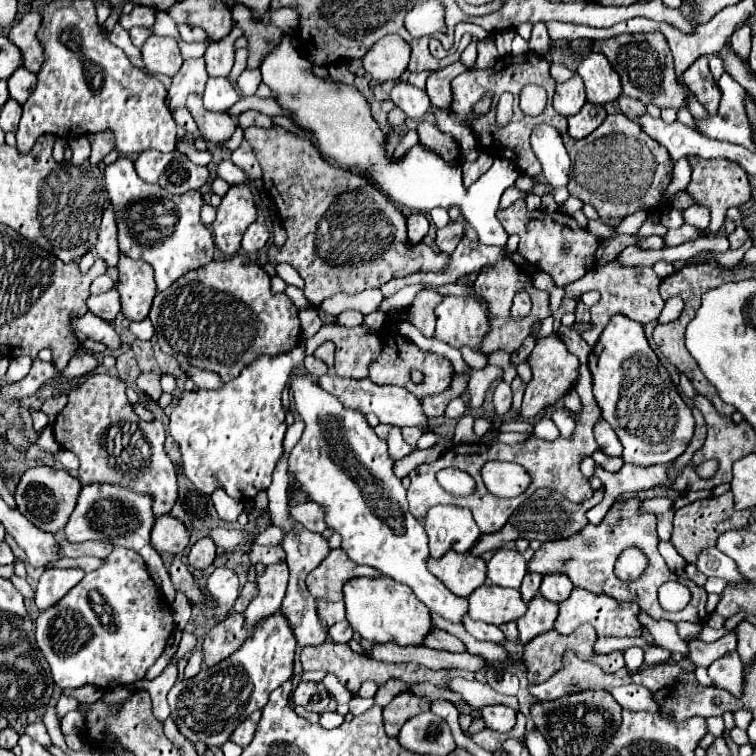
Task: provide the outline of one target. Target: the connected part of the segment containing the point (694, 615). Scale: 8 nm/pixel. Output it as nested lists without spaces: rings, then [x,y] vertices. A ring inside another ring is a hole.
[[[628,499],[622,503],[614,503],[614,507],[608,511],[606,519],[602,525],[590,525],[582,535],[574,535],[566,541],[546,541],[542,547],[534,553],[532,561],[528,563],[528,571],[548,575],[548,573],[564,573],[570,577],[570,581],[582,589],[594,591],[594,593],[606,593],[618,601],[636,601],[640,603],[640,609],[648,611],[650,617],[654,619],[668,619],[668,621],[690,621],[690,623],[700,623],[706,619],[706,597],[708,593],[704,587],[694,585],[692,581],[688,583],[688,589],[692,593],[690,603],[684,607],[684,611],[678,613],[668,613],[660,607],[658,603],[658,587],[666,583],[668,579],[678,579],[668,567],[662,555],[658,553],[658,533],[656,533],[656,517],[654,515],[638,515],[640,501],[638,499]],[[626,547],[640,547],[642,553],[648,557],[648,567],[644,569],[642,577],[636,581],[622,581],[614,575],[614,565],[620,553]]]

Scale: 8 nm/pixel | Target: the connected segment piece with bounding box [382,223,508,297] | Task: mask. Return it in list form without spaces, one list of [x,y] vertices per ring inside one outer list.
[[[466,223],[466,231],[462,241],[458,243],[456,251],[450,255],[450,261],[444,271],[438,273],[415,273],[400,279],[392,279],[388,285],[382,287],[384,297],[394,295],[398,289],[412,285],[412,283],[430,283],[430,285],[444,285],[444,283],[454,283],[458,277],[466,273],[478,273],[482,267],[496,263],[498,259],[508,257],[502,249],[498,247],[488,247],[478,241],[478,235],[474,229]]]

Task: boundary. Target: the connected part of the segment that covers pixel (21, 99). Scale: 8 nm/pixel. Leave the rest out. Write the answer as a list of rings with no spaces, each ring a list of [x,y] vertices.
[[[18,67],[8,77],[8,93],[12,99],[16,99],[20,105],[24,105],[32,93],[32,89],[34,89],[34,83],[36,83],[36,75],[26,71],[24,67]]]

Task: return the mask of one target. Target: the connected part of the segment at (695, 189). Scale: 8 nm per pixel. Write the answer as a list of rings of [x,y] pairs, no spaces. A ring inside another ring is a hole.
[[[688,157],[690,165],[692,165],[692,181],[688,185],[688,193],[698,201],[698,205],[710,207],[710,227],[708,231],[712,235],[716,235],[726,219],[726,209],[728,207],[738,207],[746,201],[750,201],[752,189],[748,183],[748,175],[746,171],[742,171],[742,167],[738,167],[738,163],[730,163],[728,159],[702,159],[702,157]]]

